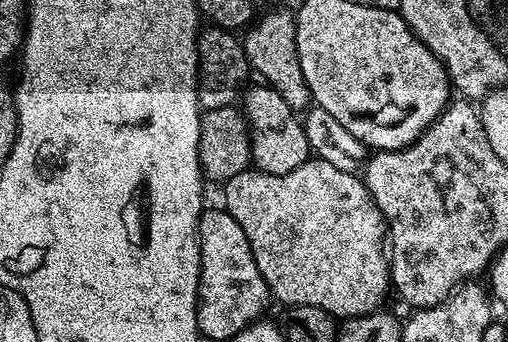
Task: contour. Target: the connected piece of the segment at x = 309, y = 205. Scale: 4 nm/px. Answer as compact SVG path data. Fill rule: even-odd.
M310 157L302 165L298 165L298 169L294 169L285 175L267 175L265 171L257 171L255 169L243 171L242 173L238 173L238 177L229 179L227 183L223 184L222 191L224 191L224 203L222 203L223 210L228 211L230 213L230 217L234 217L234 221L238 221L238 225L242 225L242 233L246 233L246 241L254 253L254 261L258 265L258 273L262 273L262 277L266 281L271 298L275 300L275 302L277 299L278 302L284 303L283 305L287 305L288 307L314 305L318 309L329 311L329 313L334 317L351 317L353 315L371 315L373 311L377 310L377 308L383 304L380 302L382 302L387 295L390 295L390 276L388 274L388 257L386 254L386 224L384 222L384 215L378 209L378 205L373 201L372 194L368 191L367 185L364 184L363 178L361 178L359 174L338 169L335 165L330 165L330 161L322 161L321 159Z

